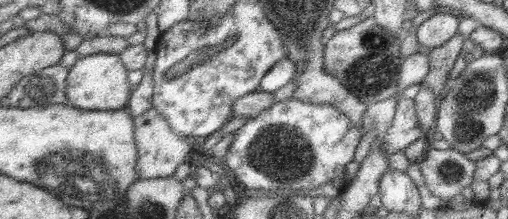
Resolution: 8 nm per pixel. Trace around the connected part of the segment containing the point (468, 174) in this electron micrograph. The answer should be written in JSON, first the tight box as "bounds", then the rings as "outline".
{"bounds":[419,147,475,203],"outline":[[[428,147],[419,159],[421,177],[429,193],[446,203],[470,185],[475,162],[453,148]]]}

